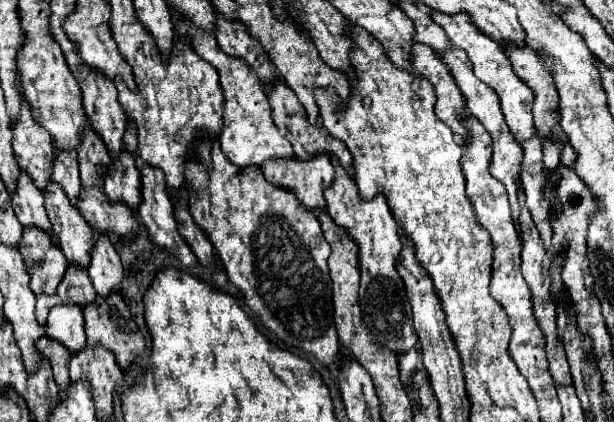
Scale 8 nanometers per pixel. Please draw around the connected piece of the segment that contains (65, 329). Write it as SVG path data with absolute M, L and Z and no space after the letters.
M74 302L56 304L48 314L46 336L62 342L70 352L84 350L86 332L84 332L82 308Z

